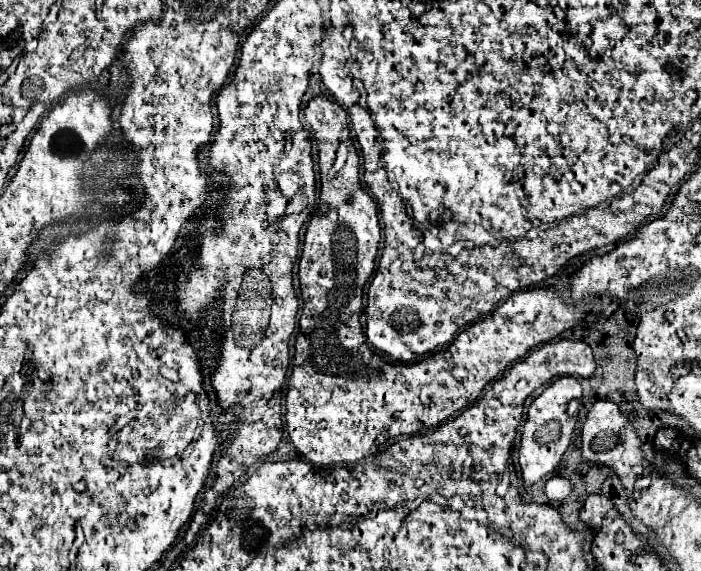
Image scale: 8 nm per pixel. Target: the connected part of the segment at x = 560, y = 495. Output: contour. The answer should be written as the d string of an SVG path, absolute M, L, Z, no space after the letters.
M552 475L548 479L548 483L544 485L544 493L552 503L566 499L572 493L572 489L574 489L574 485L564 475Z

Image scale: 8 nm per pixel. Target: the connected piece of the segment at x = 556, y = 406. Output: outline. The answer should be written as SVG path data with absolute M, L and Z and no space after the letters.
M560 377L542 395L538 395L530 409L528 419L522 427L520 443L520 469L524 477L524 487L534 485L544 475L552 475L572 441L572 433L578 421L578 409L582 403L582 387L574 377Z

